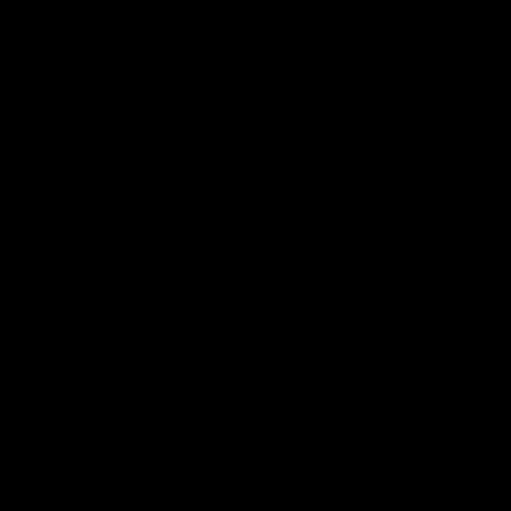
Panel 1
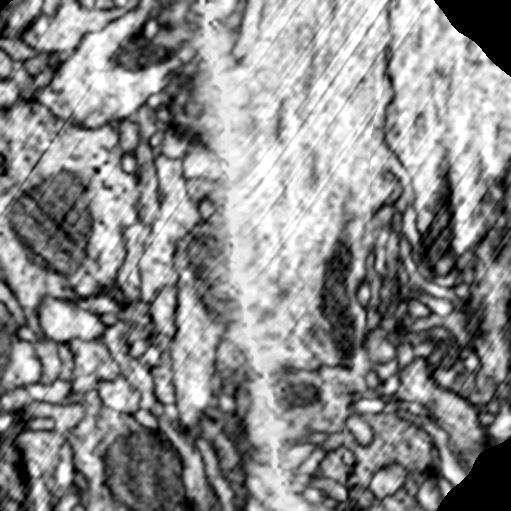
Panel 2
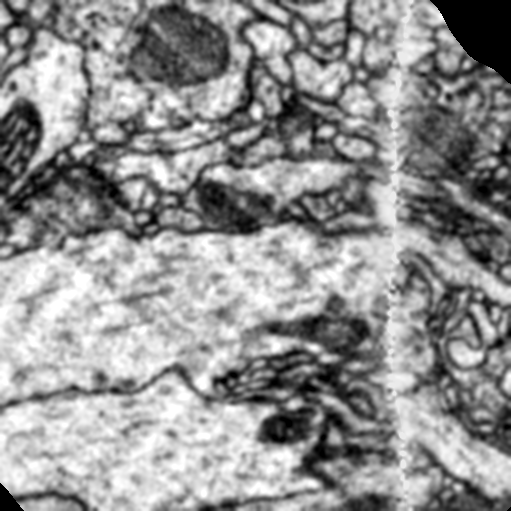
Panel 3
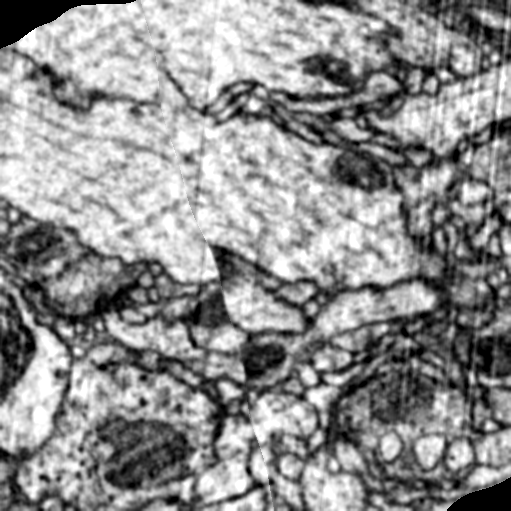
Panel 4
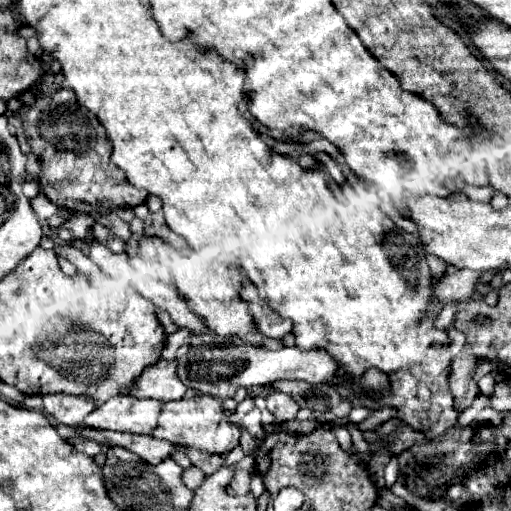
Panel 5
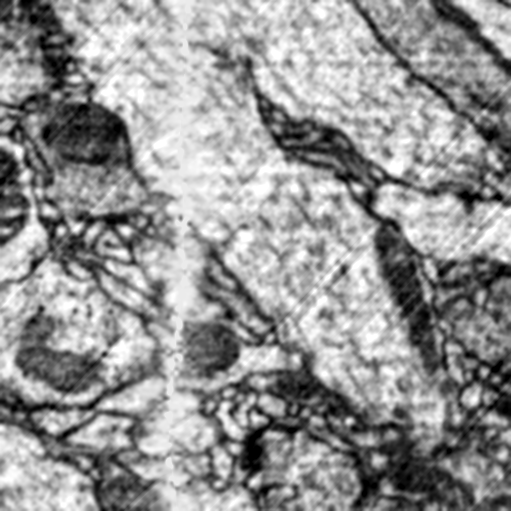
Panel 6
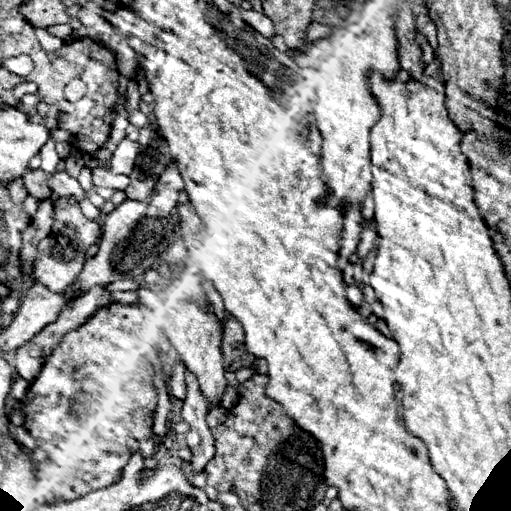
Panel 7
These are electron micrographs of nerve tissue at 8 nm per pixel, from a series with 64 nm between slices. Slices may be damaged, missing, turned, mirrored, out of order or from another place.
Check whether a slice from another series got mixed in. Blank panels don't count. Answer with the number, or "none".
none

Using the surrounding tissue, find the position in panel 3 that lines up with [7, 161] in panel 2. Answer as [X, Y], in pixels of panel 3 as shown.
[115, 6]

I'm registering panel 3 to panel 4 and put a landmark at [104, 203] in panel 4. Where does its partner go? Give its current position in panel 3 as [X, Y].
[88, 284]

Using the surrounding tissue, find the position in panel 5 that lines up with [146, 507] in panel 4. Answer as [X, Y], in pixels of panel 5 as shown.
[54, 398]

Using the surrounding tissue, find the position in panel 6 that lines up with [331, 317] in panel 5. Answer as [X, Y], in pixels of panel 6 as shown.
[318, 311]

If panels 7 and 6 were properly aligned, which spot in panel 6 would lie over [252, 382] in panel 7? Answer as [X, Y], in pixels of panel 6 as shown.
[154, 208]

